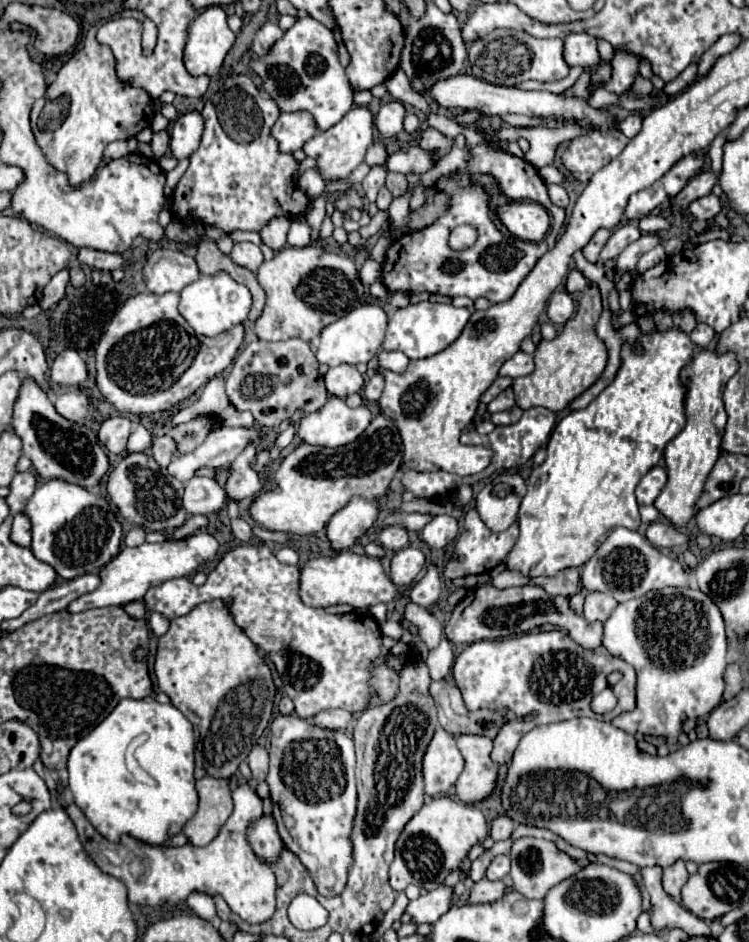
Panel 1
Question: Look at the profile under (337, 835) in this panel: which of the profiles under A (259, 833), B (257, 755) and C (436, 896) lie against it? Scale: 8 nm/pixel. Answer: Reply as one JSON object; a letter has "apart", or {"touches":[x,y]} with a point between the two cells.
{"A":{"touches":[277,831]},"B":{"touches":[268,762]},"C":"apart"}

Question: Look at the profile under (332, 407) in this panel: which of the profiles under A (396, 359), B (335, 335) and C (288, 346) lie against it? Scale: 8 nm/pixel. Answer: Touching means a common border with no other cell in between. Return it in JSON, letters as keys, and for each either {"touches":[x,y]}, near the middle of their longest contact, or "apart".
{"A":"apart","B":"apart","C":{"touches":[318,408]}}

